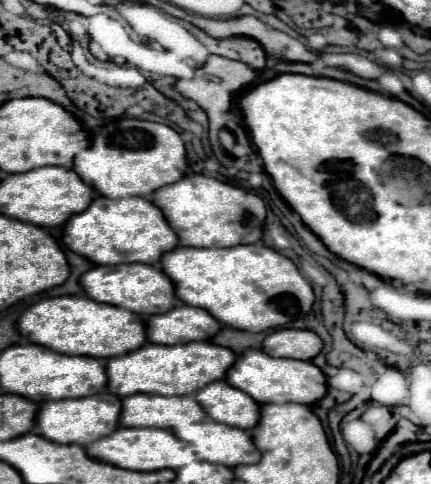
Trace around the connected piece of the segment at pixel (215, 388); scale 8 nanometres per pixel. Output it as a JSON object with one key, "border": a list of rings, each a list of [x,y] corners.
{"border":[[[225,380],[207,384],[195,394],[195,400],[215,422],[243,430],[253,430],[255,422],[259,422],[259,404]]]}

